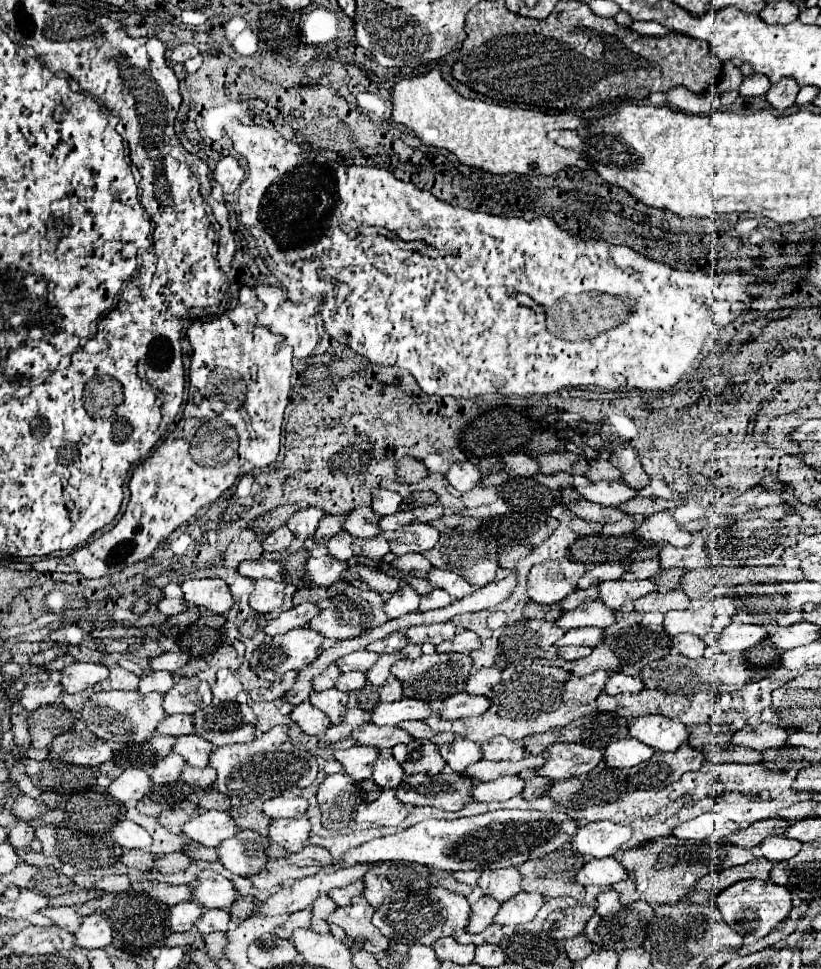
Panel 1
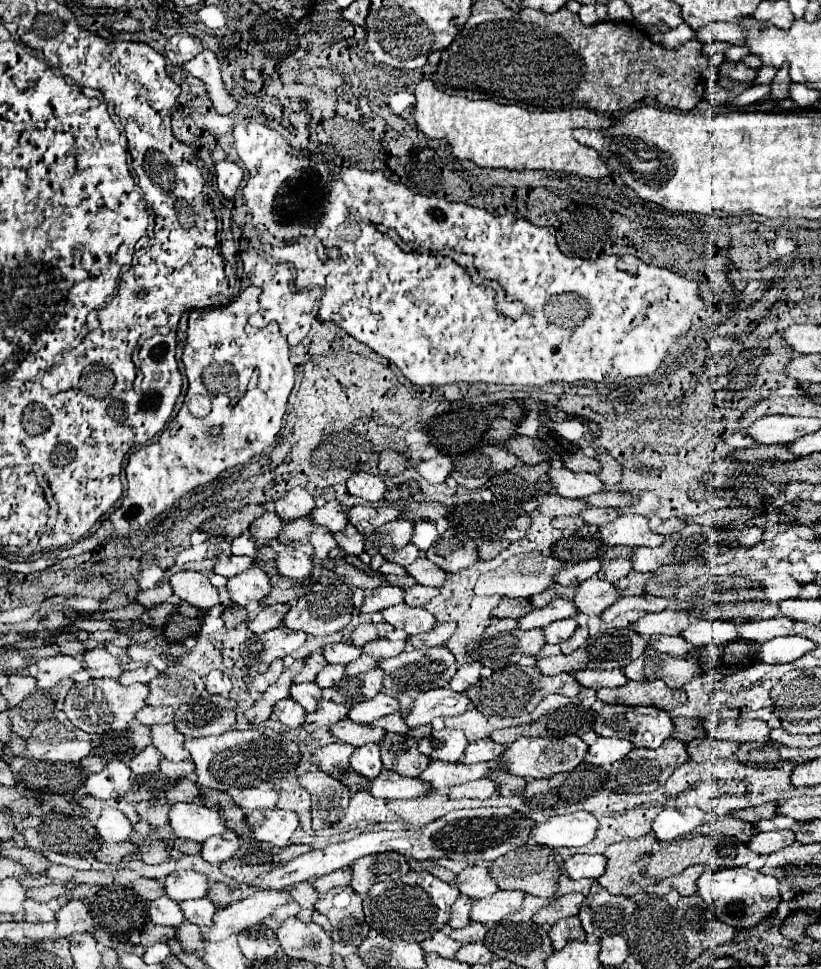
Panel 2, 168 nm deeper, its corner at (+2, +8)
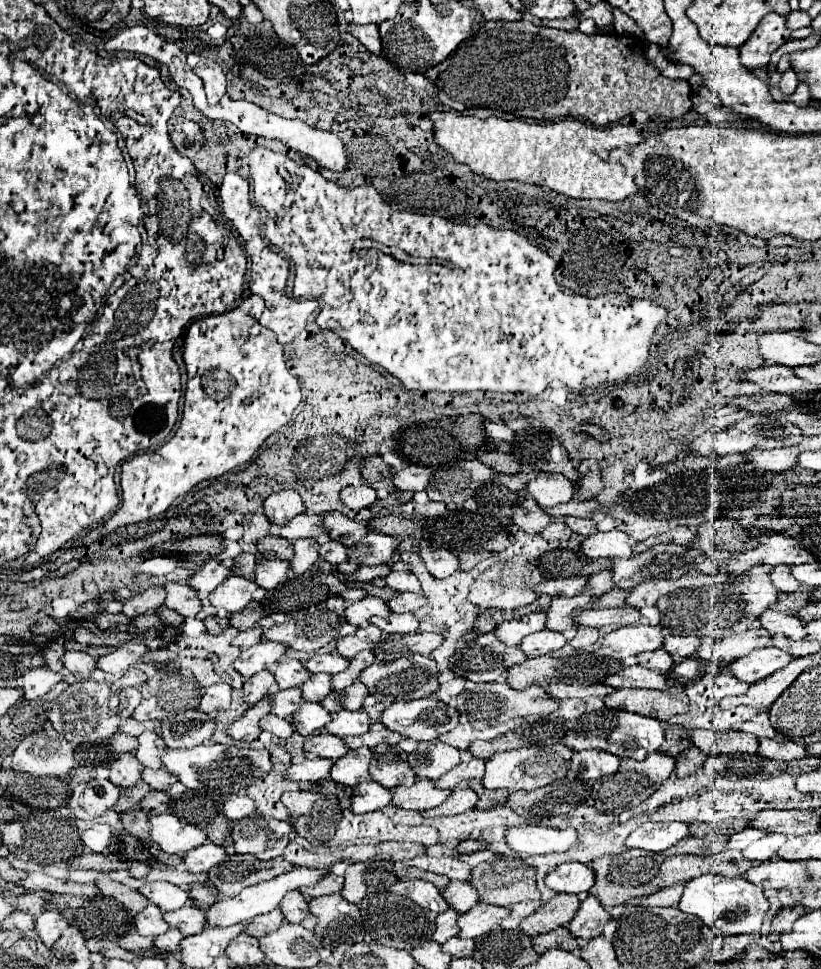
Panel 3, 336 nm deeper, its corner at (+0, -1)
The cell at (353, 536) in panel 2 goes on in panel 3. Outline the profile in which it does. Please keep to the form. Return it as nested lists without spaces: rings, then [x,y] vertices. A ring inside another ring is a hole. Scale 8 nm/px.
[[[322,544],[320,556],[330,564],[342,564],[346,562],[346,550],[348,548],[344,544]]]

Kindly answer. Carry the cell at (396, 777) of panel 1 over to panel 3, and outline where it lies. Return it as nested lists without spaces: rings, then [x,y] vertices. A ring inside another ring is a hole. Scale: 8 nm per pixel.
[[[366,746],[358,750],[350,750],[344,758],[334,762],[330,776],[344,786],[358,786],[360,782],[370,778],[370,772],[368,772],[370,758],[372,758],[372,752]]]

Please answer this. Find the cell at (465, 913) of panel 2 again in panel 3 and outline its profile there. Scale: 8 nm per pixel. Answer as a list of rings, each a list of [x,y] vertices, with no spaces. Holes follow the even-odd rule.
[[[448,908],[446,912],[438,914],[438,918],[436,918],[436,930],[432,934],[432,940],[444,944],[452,936],[458,936],[458,912]]]

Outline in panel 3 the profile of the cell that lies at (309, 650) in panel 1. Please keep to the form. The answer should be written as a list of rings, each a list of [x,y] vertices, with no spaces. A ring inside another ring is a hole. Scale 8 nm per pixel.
[[[262,640],[260,644],[254,644],[246,650],[242,650],[242,654],[234,662],[234,668],[244,678],[250,678],[258,672],[268,670],[272,664],[276,664],[286,654],[286,650],[288,650],[288,646],[282,646],[282,642]]]

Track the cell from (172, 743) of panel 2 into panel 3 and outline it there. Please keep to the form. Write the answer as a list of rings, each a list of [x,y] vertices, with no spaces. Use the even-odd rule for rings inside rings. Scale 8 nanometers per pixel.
[[[144,732],[138,736],[138,760],[148,768],[164,768],[162,766],[162,750],[166,750],[166,744],[162,742],[162,736],[156,732]]]

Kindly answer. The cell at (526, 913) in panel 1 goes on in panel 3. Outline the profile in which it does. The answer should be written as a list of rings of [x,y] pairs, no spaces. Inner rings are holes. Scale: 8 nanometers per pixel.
[[[480,902],[472,910],[460,914],[460,918],[458,918],[460,936],[462,938],[480,938],[482,934],[488,934],[492,930],[492,926],[496,926],[500,920],[504,920],[508,916],[510,916],[508,908]]]

